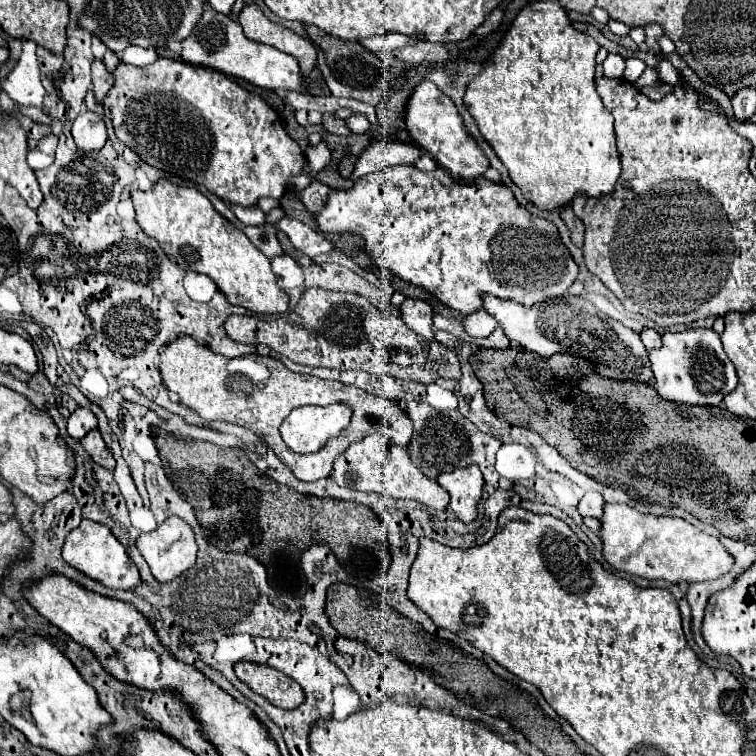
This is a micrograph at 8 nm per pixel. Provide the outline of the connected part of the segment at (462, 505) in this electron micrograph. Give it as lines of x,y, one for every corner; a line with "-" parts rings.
468,466
462,470
454,470
438,476
438,484
450,494
448,508
456,514
456,518
464,524
476,520
476,506
482,496
484,478
478,466

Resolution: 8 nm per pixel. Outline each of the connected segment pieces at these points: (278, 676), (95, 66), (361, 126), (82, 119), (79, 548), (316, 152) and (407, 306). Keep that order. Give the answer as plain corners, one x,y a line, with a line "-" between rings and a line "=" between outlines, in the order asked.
238,662
234,670
244,684
278,708
298,708
304,702
304,690
300,684
276,668
266,668
264,664
254,662
=
100,60
92,62
92,84
94,84
94,96
98,102
102,102
108,94
108,90
112,88
112,74
104,68
104,64
=
352,114
350,118
346,118
346,126
350,128
350,132
362,134
362,132
368,132
370,122
368,122
366,116
362,116
362,114
=
82,112
74,124
72,124
72,138
76,142
76,146
84,152
92,152
92,150
102,150
102,146
106,144
108,136
106,136
106,126
102,122
102,118
94,112
=
86,518
80,522
78,528
74,528
68,534
62,556
78,572
82,572
88,578
94,578
96,582
100,582
108,588
114,588
114,590
134,590
142,582
138,566
126,554
126,548
110,534
110,530
106,530
104,526
98,526
98,522
90,522
=
320,142
318,146
308,146
306,152
304,152
310,160
310,166
312,166
312,176
316,176
328,162
330,162
330,150
324,142
=
406,298
400,304
400,314
402,314
402,320
406,322
406,326
410,326
410,330
414,330
416,334
420,334
427,340
434,339
435,334
432,329
434,312
430,308
430,304
426,304
424,300

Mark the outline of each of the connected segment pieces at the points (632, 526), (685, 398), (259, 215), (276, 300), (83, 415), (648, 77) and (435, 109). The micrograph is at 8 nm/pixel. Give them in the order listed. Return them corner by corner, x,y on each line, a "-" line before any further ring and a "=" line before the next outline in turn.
604,504
600,524
600,540
604,544
602,556
612,568
620,572
628,572
648,580
690,584
714,580
726,574
734,564
718,538
704,534
682,518
648,516
626,504
=
708,328
662,334
662,348
650,350
650,362
656,378
654,388
664,400
696,406
718,406
738,384
736,368
722,348
720,334
=
228,202
228,208
234,212
234,216
236,216
242,224
250,224
250,226
260,226
260,224
264,224
266,214
264,214
258,206
254,206
254,208
244,208
244,206
238,206
238,204
234,204
234,202
=
158,180
148,192
132,190
132,200
140,228
158,240
160,248
172,256
182,270
210,276
230,304
260,314
282,314
288,310
290,298
276,284
270,260
242,230
218,214
200,190
176,186
170,180
=
78,406
74,410
74,414
70,414
70,418
68,418
68,434
76,440
86,436
86,432
90,432
96,426
98,426
96,416
88,408
82,408
82,406
=
648,66
646,70
644,70
644,74
634,82
634,86
636,88
642,88
642,86
650,86
650,84
658,84
660,82
660,78
658,78
658,72
652,68
652,66
=
420,82
404,108
406,130
414,144
430,154
438,166
446,168
454,178
478,178
488,168
488,160
478,144
470,138
464,122
448,96
444,96
434,82

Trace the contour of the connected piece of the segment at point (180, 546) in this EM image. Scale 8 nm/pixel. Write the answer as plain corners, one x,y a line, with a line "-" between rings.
178,516
166,518
154,532
140,534
136,540
136,548
140,550
140,554
144,556
144,560
152,568
152,574
156,576
158,582
170,582
178,574
182,574
184,570
192,568
196,562
196,552
198,552
192,528

